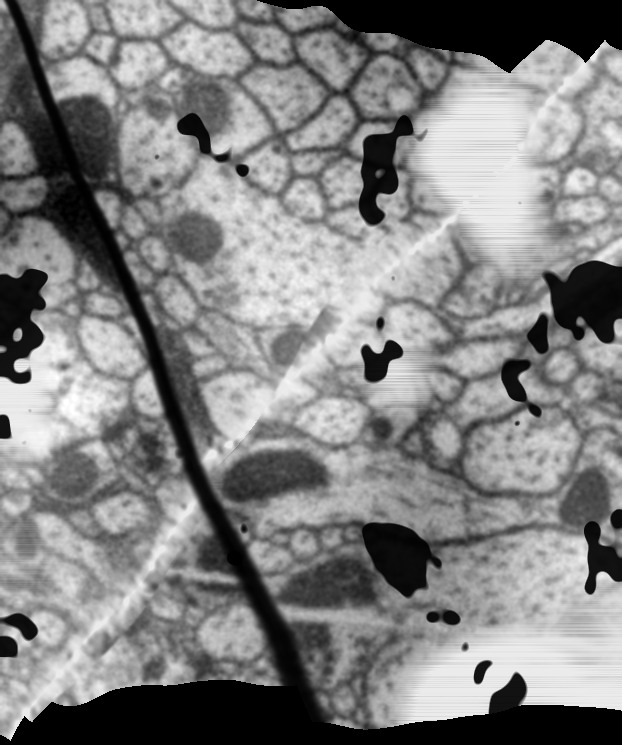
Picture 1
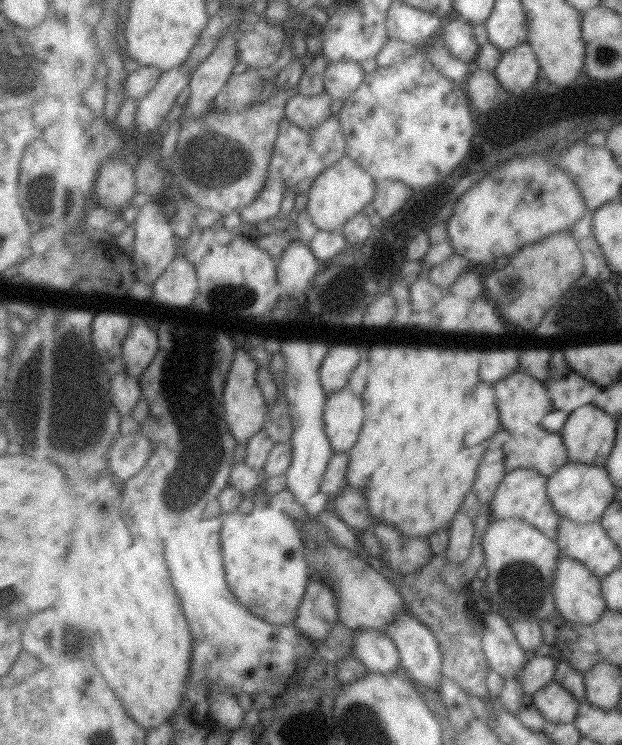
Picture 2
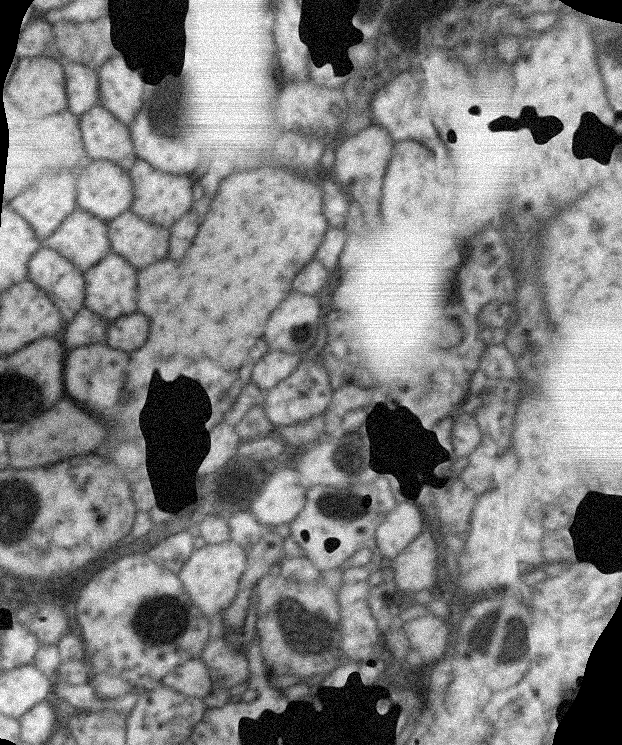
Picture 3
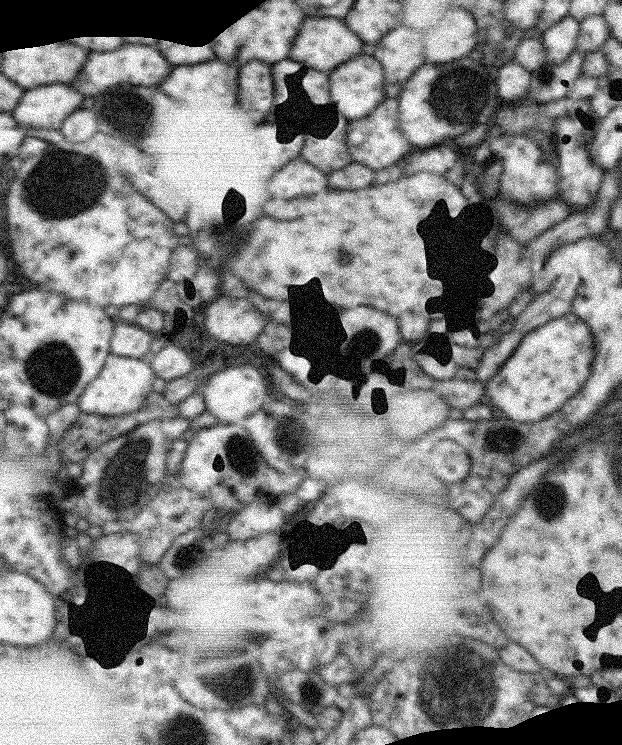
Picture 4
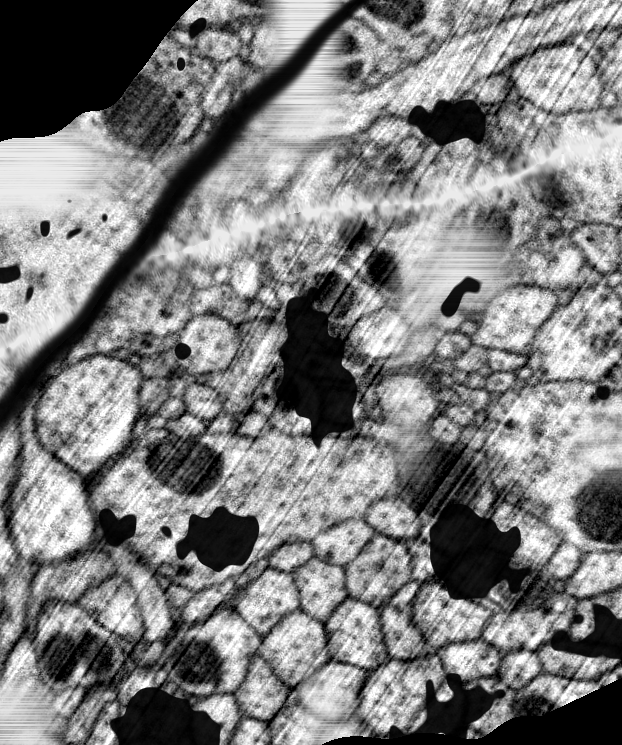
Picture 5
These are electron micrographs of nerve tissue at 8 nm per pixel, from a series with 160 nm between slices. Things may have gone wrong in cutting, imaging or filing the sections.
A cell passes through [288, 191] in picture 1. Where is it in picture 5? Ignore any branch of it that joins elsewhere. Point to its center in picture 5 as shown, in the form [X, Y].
[397, 520]

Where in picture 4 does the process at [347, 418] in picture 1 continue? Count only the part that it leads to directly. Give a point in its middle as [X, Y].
[409, 414]

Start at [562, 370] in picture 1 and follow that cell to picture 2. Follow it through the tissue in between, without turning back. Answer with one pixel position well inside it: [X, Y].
[377, 651]

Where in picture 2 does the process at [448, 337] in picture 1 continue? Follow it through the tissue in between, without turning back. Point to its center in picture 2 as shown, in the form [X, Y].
[343, 422]

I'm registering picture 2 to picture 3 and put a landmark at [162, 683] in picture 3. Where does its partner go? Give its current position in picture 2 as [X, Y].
[371, 67]

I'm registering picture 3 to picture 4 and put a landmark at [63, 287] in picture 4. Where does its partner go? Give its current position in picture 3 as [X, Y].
[94, 566]

